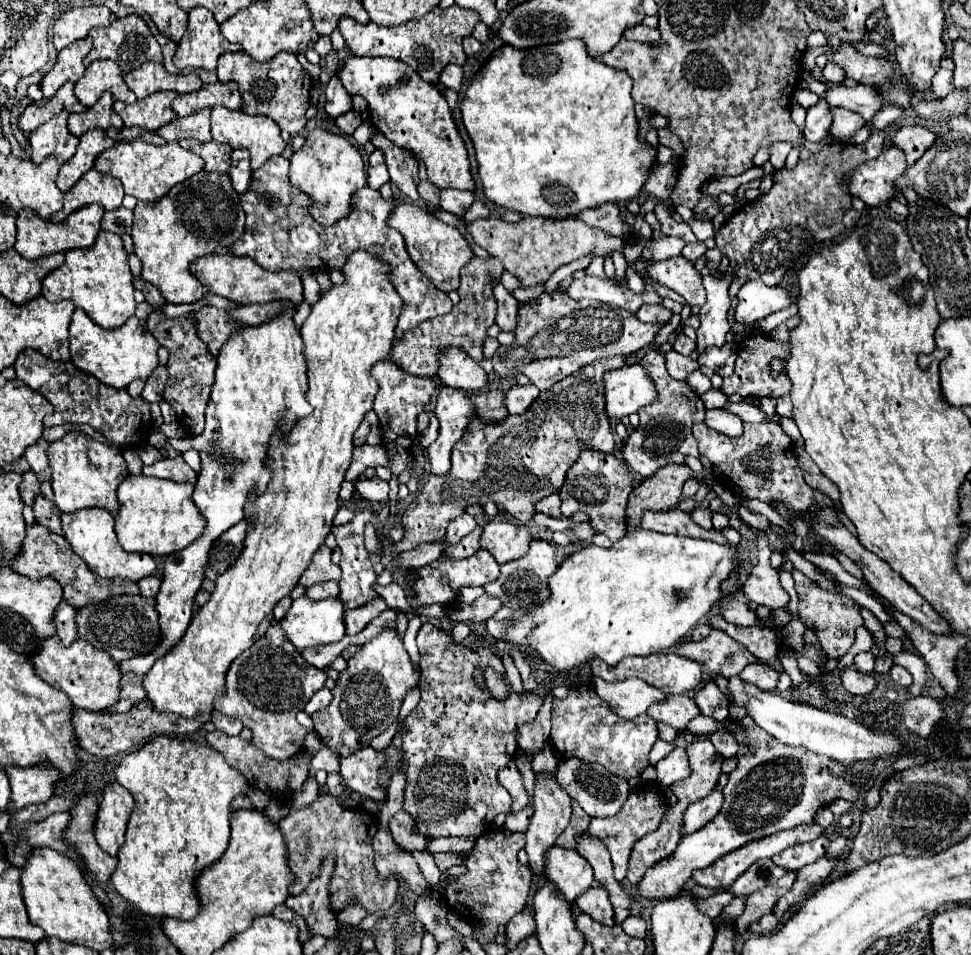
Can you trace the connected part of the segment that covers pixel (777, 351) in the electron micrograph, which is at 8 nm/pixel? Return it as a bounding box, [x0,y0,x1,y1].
[721,334,791,398]

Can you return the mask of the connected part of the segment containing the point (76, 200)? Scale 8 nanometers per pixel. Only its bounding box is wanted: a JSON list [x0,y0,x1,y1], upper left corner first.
[51,170,123,224]

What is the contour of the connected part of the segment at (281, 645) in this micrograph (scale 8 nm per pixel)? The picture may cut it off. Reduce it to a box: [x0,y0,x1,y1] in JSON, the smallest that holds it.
[213,622,327,760]

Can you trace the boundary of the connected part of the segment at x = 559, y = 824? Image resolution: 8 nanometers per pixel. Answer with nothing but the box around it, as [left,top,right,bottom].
[525,772,571,874]

